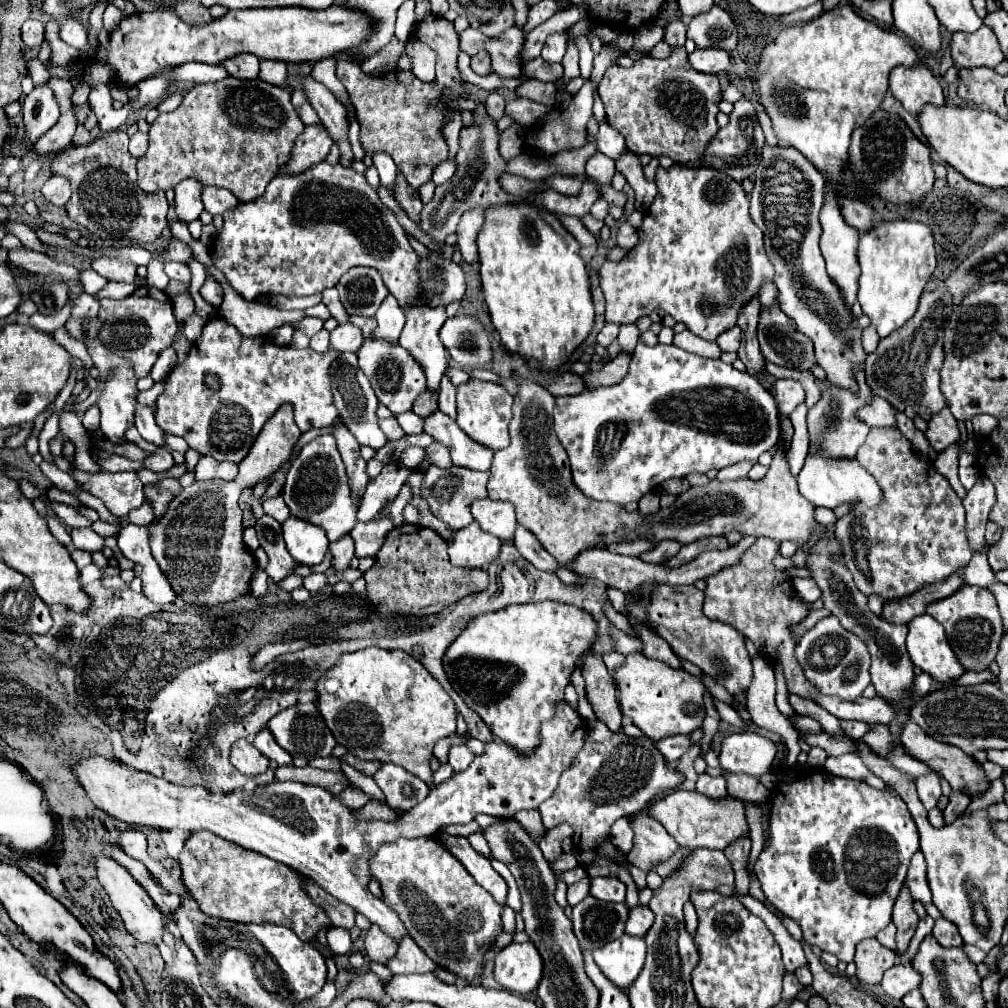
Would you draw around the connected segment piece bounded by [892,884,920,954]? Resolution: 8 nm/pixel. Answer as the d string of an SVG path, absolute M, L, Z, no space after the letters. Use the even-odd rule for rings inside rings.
M904 884L904 888L900 890L900 896L896 898L896 904L894 904L894 916L892 916L892 922L896 924L898 928L898 934L896 934L896 942L898 942L898 954L902 954L914 932L916 932L916 926L918 926L918 914L914 912L914 898L912 894L908 892L908 886Z

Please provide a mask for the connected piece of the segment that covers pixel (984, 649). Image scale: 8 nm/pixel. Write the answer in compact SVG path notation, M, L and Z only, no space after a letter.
M966 584L956 594L948 596L946 600L928 604L926 614L936 618L944 626L946 638L952 650L956 652L960 664L964 664L966 670L976 670L976 672L986 670L990 662L996 658L998 644L1000 644L1004 630L1002 630L1002 618L998 612L998 604L986 588Z

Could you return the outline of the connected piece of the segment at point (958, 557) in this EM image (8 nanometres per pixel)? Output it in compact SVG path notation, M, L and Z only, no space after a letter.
M872 428L866 442L858 448L856 458L876 478L884 492L880 508L850 504L850 512L838 518L834 528L834 536L840 542L840 558L834 556L834 560L840 560L840 564L844 564L852 572L860 592L864 592L866 596L876 592L884 598L884 602L898 600L928 584L946 580L952 572L970 562L972 552L968 548L968 538L964 532L966 518L960 498L956 496L948 480L936 472L932 462L924 462L912 452L910 442L898 428Z

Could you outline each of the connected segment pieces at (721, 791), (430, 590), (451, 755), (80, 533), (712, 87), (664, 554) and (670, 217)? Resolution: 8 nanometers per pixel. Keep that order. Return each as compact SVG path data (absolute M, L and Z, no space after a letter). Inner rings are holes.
M702 774L696 782L696 790L704 796L710 796L710 798L724 798L728 792L726 792L726 780L724 776L708 776L708 774Z
M402 524L388 532L384 548L374 558L374 566L364 574L370 602L378 612L388 616L430 616L440 614L458 600L480 592L488 586L488 572L456 568L448 560L448 544L430 528Z
M464 744L452 746L448 752L448 764L454 768L454 772L462 772L464 768L468 768L474 758L476 758L476 754Z
M72 528L70 536L72 536L72 542L78 550L96 552L96 550L104 548L104 538L98 536L92 528Z
M676 46L666 60L642 56L632 68L610 66L600 80L598 94L604 102L608 124L624 136L626 146L638 156L668 156L674 162L698 160L708 140L718 132L716 114L722 100L718 76L692 70L688 52L682 46Z
M662 540L652 552L640 554L640 560L648 564L664 564L668 558L672 558L680 550L680 544L674 540Z
M674 164L668 170L658 168L658 172L656 172L656 186L658 186L658 196L654 198L652 206L644 214L642 228L638 230L638 234L640 234L638 244L628 252L628 258L624 258L622 262L606 262L602 266L602 270L600 270L600 286L602 286L604 296L606 296L606 322L632 324L638 318L650 315L658 306L660 310L668 312L676 322L682 322L692 334L696 334L696 336L700 336L704 340L716 340L722 332L726 332L726 330L736 326L736 316L738 316L740 308L744 308L744 304L748 304L748 300L752 296L760 294L760 286L766 284L766 282L772 282L774 268L772 268L772 262L768 260L766 250L764 250L762 230L752 222L752 218L748 214L748 196L744 192L742 184L732 180L730 176L726 176L726 172L720 172L716 168L690 168L686 164Z

